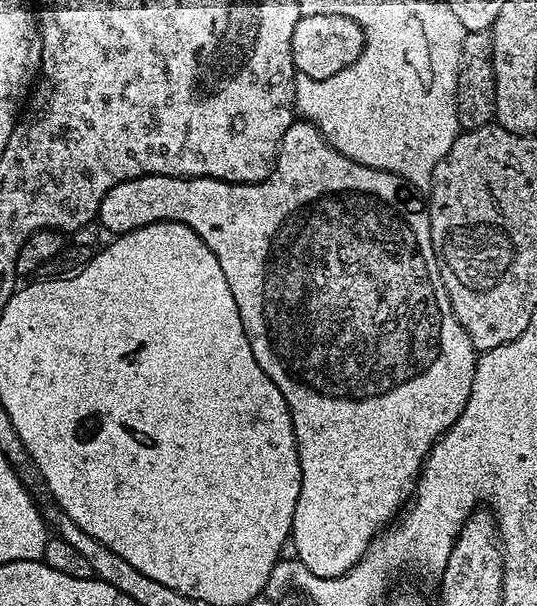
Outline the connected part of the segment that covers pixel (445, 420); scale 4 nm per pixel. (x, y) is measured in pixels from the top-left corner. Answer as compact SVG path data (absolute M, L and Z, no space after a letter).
M296 119L291 122L289 131L285 131L285 135L279 144L279 155L275 158L275 167L264 181L256 181L254 185L236 185L230 181L218 181L212 177L166 177L165 175L149 175L148 177L129 179L125 183L117 183L117 187L113 187L109 190L105 195L105 199L101 199L101 203L99 204L98 224L105 226L112 235L132 233L134 229L139 229L143 225L157 223L158 221L176 221L177 223L185 223L185 227L189 227L193 230L197 236L203 240L205 247L209 247L209 251L213 251L213 255L217 255L217 263L221 263L221 271L225 271L225 279L229 282L229 291L233 291L233 299L237 299L237 311L241 311L241 323L245 327L245 335L249 339L249 347L253 347L253 359L257 359L257 363L263 368L265 375L269 375L269 379L273 379L273 383L277 383L281 395L285 395L285 403L291 412L295 442L297 443L299 462L301 463L301 495L297 495L297 507L293 511L293 523L291 524L291 536L289 541L292 546L295 544L294 556L297 560L300 561L310 573L318 577L345 575L367 554L368 549L371 548L376 538L388 528L386 525L389 524L391 520L391 524L396 520L400 510L412 500L415 486L423 468L423 460L427 457L428 451L430 451L431 446L442 437L443 432L459 418L461 411L465 411L465 403L469 399L471 388L473 387L477 350L473 347L469 335L465 335L465 329L461 327L461 323L453 315L453 307L449 303L449 295L445 291L445 283L441 279L441 271L437 267L437 259L433 251L431 232L429 231L429 215L427 214L424 202L420 200L420 198L418 201L414 196L418 197L413 192L411 186L408 185L406 181L401 180L397 175L393 175L389 171L365 167L361 163L353 163L353 159L341 155L341 151L337 151L333 148L327 140L320 135L317 126L311 124L310 121Z

